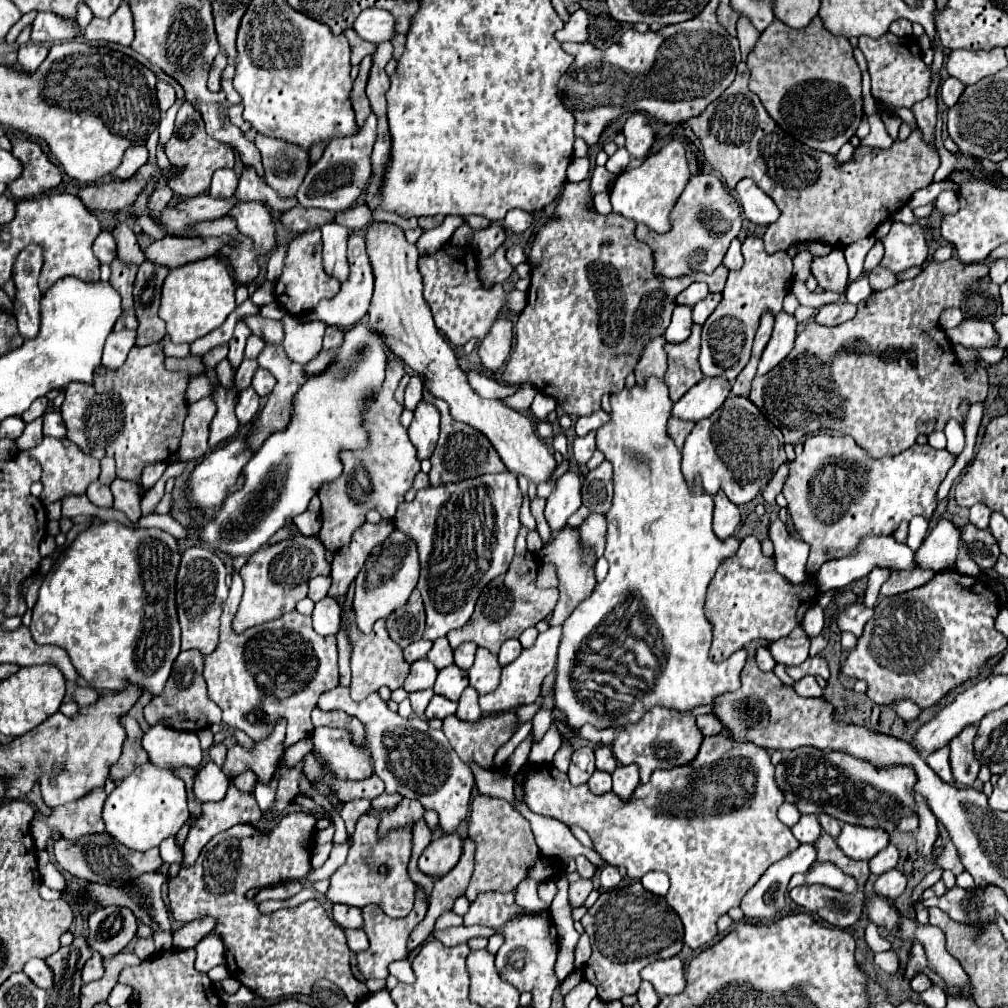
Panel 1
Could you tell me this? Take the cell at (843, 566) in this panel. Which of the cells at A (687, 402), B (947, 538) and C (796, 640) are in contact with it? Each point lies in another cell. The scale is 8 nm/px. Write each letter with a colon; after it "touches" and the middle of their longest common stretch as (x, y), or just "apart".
A: apart
B: touches (915, 561)
C: apart

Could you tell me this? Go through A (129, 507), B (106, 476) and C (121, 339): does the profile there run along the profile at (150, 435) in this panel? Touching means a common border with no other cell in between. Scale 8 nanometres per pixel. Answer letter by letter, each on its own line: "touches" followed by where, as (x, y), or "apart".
A: touches (126, 479)
B: touches (114, 463)
C: touches (122, 364)

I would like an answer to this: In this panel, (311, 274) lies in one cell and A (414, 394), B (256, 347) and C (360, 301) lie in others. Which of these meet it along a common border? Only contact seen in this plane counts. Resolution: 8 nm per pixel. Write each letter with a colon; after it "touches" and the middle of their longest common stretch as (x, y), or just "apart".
A: apart
B: apart
C: touches (322, 300)

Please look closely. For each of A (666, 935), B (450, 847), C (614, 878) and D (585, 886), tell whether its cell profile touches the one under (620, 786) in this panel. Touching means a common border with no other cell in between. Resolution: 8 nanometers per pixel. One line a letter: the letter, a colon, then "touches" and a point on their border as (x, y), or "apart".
A: apart
B: apart
C: apart
D: apart

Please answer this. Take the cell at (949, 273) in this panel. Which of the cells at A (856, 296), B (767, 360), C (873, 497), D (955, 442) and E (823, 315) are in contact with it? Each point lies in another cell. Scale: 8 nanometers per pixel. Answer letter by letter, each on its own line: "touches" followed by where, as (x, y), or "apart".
A: touches (866, 298)
B: touches (782, 360)
C: touches (878, 457)
D: touches (951, 419)
E: touches (836, 324)

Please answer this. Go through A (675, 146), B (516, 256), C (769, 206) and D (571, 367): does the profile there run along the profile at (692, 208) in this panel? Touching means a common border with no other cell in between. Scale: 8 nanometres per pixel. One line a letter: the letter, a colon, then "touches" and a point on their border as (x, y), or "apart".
A: touches (668, 216)
B: apart
C: touches (738, 205)
D: touches (653, 259)

